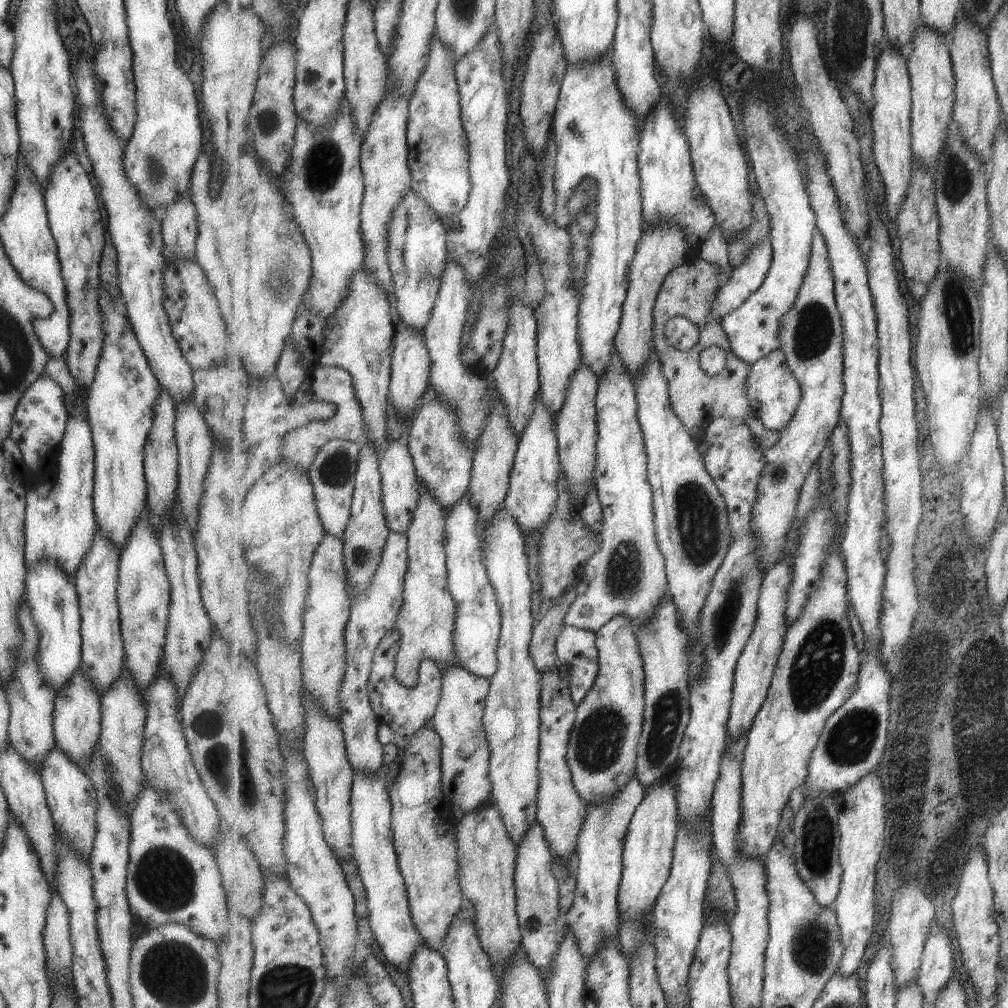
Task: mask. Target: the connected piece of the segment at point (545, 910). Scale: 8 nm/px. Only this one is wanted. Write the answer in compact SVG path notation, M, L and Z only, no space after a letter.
M536 822L518 846L516 862L517 910L523 934L523 946L529 962L539 971L545 984L551 982L554 975L554 959L560 952L568 936L569 926L561 914L561 894L559 882L553 876L553 860L547 839L541 825Z

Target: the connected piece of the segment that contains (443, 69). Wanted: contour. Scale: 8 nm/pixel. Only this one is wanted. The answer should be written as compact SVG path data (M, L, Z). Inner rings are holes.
M437 38L432 43L432 54L428 70L416 84L416 91L410 100L410 117L408 124L408 143L410 155L409 168L412 172L412 191L429 205L441 220L444 217L455 217L468 206L472 180L470 175L470 154L468 149L468 132L462 119L460 105L460 84L456 79L456 64L453 53L444 47Z

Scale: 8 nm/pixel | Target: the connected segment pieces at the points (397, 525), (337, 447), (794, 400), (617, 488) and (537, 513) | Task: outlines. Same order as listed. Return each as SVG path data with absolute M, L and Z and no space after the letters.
M401 438L388 444L385 452L379 454L382 474L382 491L384 492L384 511L388 525L393 533L405 533L412 526L414 515L422 495L421 480L416 473L416 465L408 447L407 440Z
M337 439L327 443L317 455L308 474L316 493L318 511L327 535L343 539L352 520L352 502L356 492L356 474L362 443Z
M779 348L771 355L758 360L752 367L746 380L746 393L749 404L755 414L758 414L762 423L772 431L780 432L788 425L798 409L802 397L802 388L797 377L788 365L784 350Z
M616 350L613 356L612 364L601 377L596 398L596 488L603 507L604 529L599 536L600 547L584 568L578 595L564 620L565 625L593 632L617 615L635 619L638 625L651 619L669 590L665 557L656 535L654 490L648 477L648 450L638 416L635 380Z
M541 394L537 404L536 412L531 418L532 422L519 436L516 462L505 501L506 509L514 516L524 538L531 538L535 534L543 536L545 527L556 512L557 503L560 500L562 466L556 433L557 415L553 415L544 404Z

